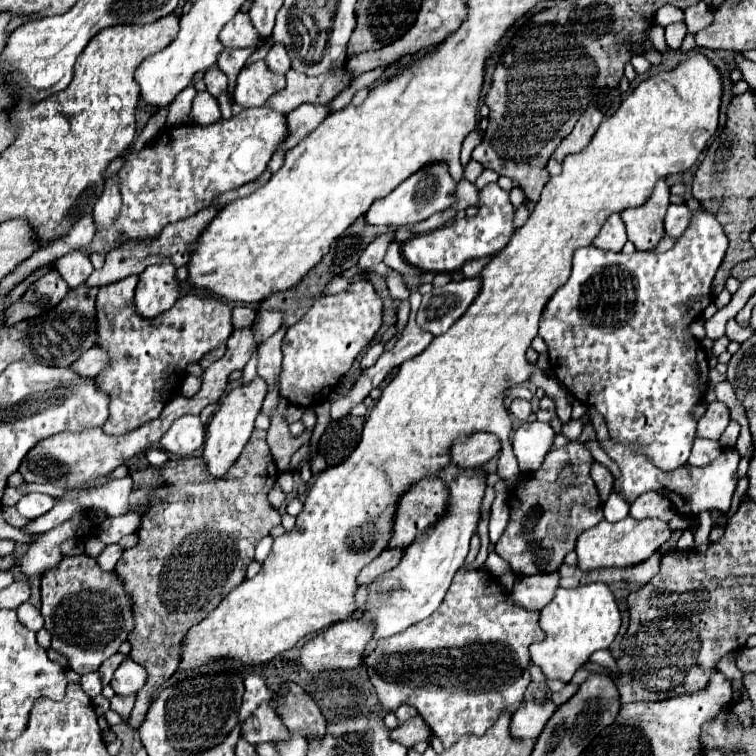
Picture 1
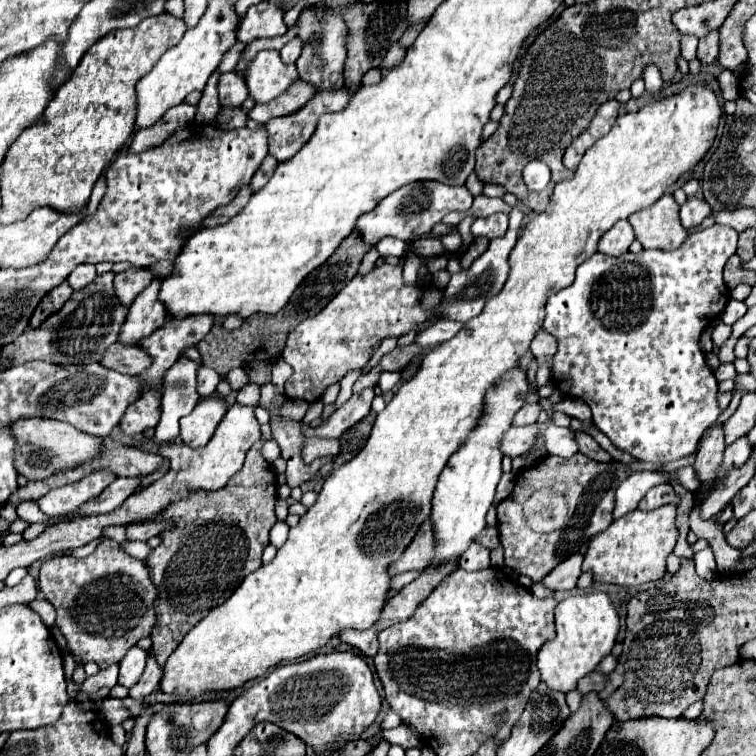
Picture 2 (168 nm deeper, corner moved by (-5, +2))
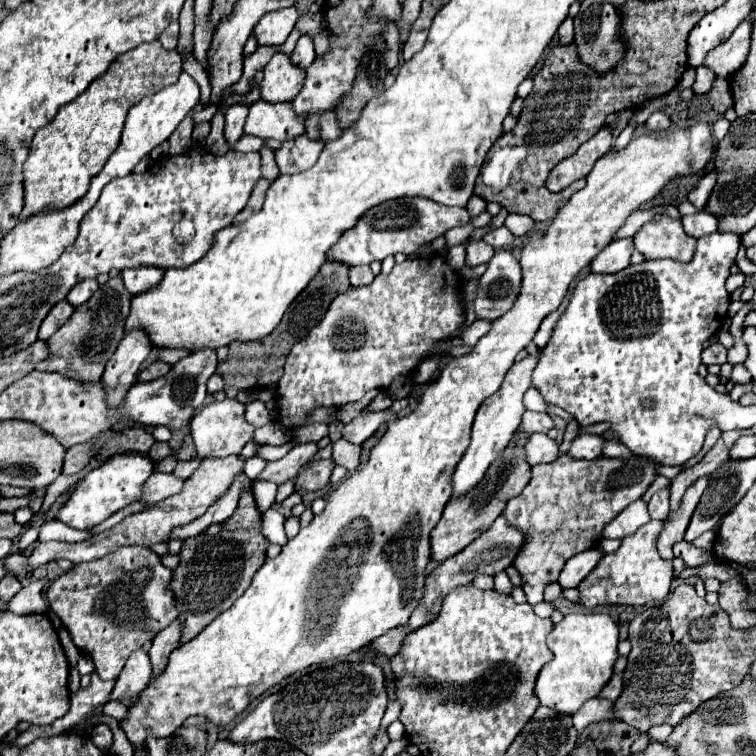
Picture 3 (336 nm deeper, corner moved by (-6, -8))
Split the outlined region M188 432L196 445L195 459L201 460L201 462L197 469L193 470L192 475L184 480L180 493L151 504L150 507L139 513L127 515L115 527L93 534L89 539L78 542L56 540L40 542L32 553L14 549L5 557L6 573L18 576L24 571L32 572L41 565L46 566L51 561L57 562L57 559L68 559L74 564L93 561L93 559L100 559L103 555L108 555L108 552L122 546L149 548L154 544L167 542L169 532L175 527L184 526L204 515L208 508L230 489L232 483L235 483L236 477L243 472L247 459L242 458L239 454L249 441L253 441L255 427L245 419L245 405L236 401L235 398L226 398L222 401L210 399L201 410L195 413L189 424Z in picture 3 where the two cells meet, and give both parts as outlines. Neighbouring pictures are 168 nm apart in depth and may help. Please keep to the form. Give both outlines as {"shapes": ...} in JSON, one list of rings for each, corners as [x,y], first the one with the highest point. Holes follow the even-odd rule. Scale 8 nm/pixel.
{"shapes":[[[[226,398],[222,401],[208,400],[201,410],[193,416],[189,424],[188,432],[194,439],[196,448],[196,460],[207,457],[229,457],[229,455],[240,454],[242,448],[253,441],[255,427],[245,419],[245,405],[239,403],[235,398]]],[[[239,454],[223,458],[207,457],[201,460],[197,469],[193,470],[192,475],[189,475],[188,479],[184,480],[180,493],[168,496],[167,499],[163,499],[163,501],[158,503],[151,504],[150,507],[139,513],[127,515],[115,527],[93,534],[89,539],[78,542],[56,540],[40,542],[32,553],[14,549],[13,552],[5,557],[4,567],[6,567],[6,573],[18,576],[20,573],[24,573],[24,571],[32,572],[41,565],[46,566],[51,561],[57,562],[57,559],[68,559],[68,561],[72,561],[74,564],[79,564],[93,561],[93,559],[100,559],[103,555],[108,555],[108,552],[116,550],[117,547],[139,546],[149,548],[149,546],[154,544],[167,542],[169,532],[172,529],[184,526],[197,519],[197,517],[204,515],[208,508],[230,489],[232,483],[235,483],[236,477],[243,472],[246,461],[247,459],[242,458]]]]}

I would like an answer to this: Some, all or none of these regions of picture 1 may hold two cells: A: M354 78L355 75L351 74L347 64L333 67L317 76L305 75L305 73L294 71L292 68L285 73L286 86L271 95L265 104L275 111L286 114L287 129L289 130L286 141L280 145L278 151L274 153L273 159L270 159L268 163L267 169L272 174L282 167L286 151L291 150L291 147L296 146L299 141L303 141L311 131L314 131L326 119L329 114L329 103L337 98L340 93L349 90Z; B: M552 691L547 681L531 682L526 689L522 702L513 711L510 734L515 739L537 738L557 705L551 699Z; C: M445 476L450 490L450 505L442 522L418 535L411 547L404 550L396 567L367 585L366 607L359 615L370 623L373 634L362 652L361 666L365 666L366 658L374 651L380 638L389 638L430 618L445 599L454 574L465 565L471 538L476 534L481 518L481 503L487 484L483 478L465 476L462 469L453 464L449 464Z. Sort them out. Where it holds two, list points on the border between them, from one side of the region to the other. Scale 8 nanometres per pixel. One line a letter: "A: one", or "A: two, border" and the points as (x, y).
A: two, border (328, 106), (326, 104), (305, 102), (286, 114)
B: one
C: one

